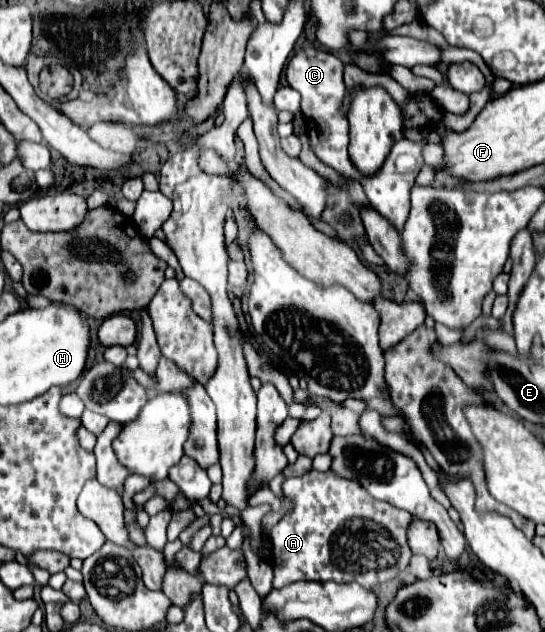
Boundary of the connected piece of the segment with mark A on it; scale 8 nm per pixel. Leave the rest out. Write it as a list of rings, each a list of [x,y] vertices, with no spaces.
[[[310,468],[306,474],[302,476],[290,476],[290,478],[284,478],[282,482],[282,492],[284,496],[288,496],[292,502],[294,502],[294,510],[282,518],[276,526],[272,526],[268,538],[270,538],[270,562],[272,562],[272,568],[274,568],[274,588],[284,588],[288,584],[294,584],[294,582],[300,582],[300,580],[318,580],[318,582],[328,582],[328,580],[334,580],[334,582],[358,582],[362,584],[364,588],[370,588],[374,590],[380,582],[384,580],[390,580],[394,578],[396,574],[400,574],[408,562],[410,562],[410,548],[408,548],[408,542],[406,542],[406,528],[412,520],[412,516],[404,510],[398,510],[386,502],[380,502],[380,500],[374,500],[372,496],[366,496],[366,492],[362,492],[362,488],[358,488],[358,484],[350,484],[350,480],[338,480],[338,476],[334,476],[332,472],[318,472],[314,468]]]

